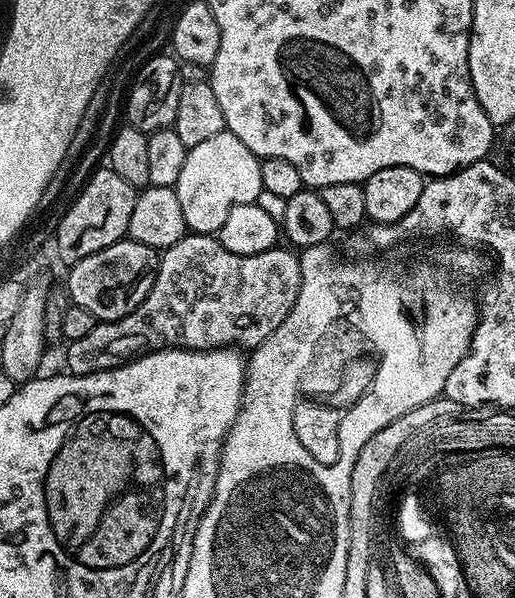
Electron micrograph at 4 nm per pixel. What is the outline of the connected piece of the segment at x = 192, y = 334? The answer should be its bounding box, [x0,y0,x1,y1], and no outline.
[67,235,300,377]

